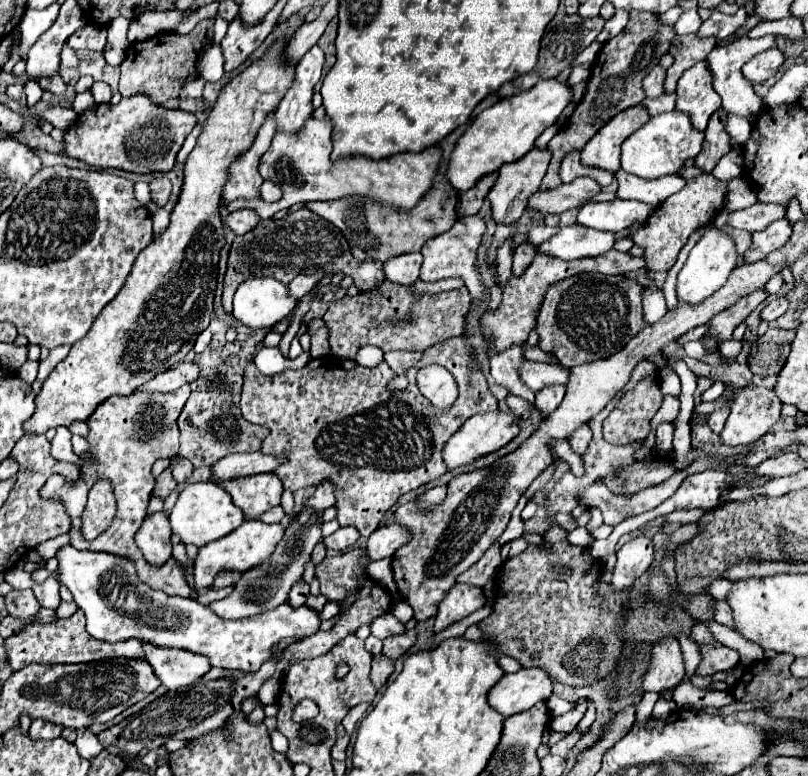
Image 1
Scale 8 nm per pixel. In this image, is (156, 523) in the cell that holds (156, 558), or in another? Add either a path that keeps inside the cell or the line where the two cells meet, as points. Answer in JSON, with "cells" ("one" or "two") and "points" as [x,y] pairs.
{"cells":"one","points":[[157,541]]}

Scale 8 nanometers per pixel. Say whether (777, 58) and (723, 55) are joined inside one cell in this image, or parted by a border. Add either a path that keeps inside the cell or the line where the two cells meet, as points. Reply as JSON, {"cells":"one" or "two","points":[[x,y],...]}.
{"cells":"two","points":[[746,82],[742,73],[743,66],[757,56],[757,54],[777,47]]}

